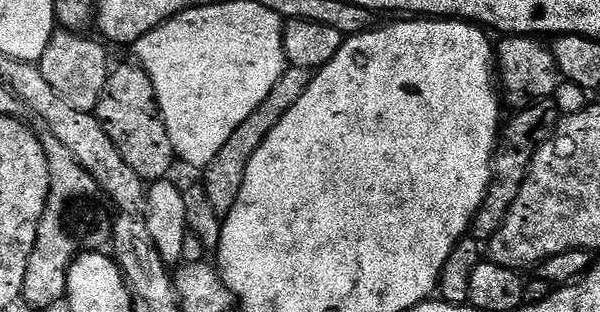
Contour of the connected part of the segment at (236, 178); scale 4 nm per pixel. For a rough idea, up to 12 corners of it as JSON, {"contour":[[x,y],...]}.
{"contour":[[287,66],[272,93],[204,168],[212,209],[240,197],[248,161],[284,113],[304,97],[312,72]]}

